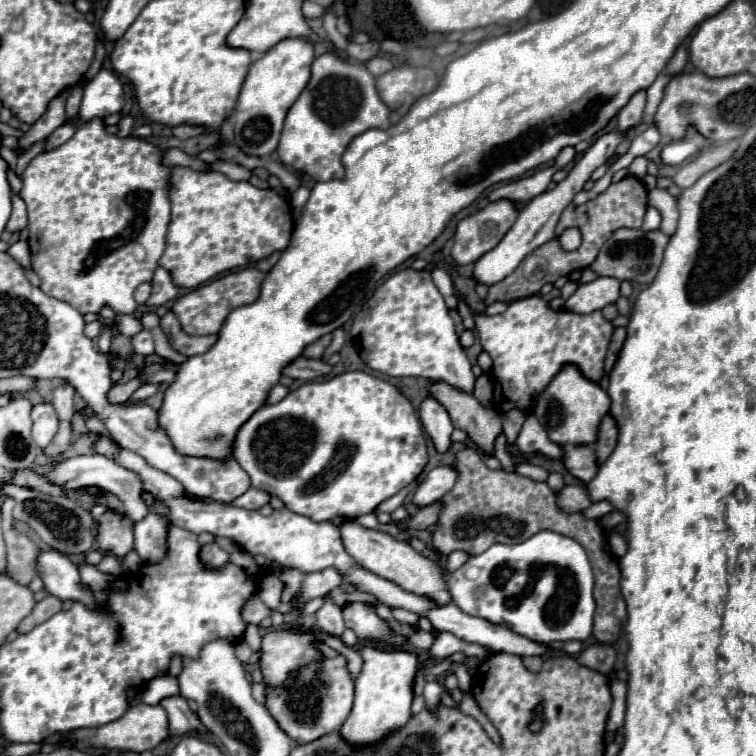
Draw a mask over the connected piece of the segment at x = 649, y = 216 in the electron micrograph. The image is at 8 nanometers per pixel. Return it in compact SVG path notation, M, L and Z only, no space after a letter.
M647 208L647 212L645 212L645 220L643 220L643 226L641 226L641 230L645 230L645 232L649 232L649 230L657 230L659 228L659 222L661 222L661 214L655 210L655 208Z

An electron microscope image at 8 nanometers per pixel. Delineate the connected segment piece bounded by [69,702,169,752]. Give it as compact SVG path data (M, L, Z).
M135 704L131 706L123 718L109 722L105 726L93 728L93 730L75 730L69 734L69 740L87 738L93 748L105 748L105 750L133 750L133 752L145 752L153 750L157 744L161 744L169 736L167 730L167 712L161 706L149 706L149 704Z

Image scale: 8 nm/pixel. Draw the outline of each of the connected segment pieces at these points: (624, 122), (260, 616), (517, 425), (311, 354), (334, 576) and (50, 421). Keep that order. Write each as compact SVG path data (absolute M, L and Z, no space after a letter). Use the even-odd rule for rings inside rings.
M639 90L631 96L631 100L627 102L627 106L623 106L617 114L619 118L619 124L617 128L619 130L629 130L629 128L635 128L641 124L641 118L643 118L643 110L645 110L645 90Z
M253 594L245 604L243 604L243 610L241 610L241 616L247 624L259 624L261 620L265 620L269 616L269 608L257 598L257 594Z
M511 410L503 416L503 432L507 436L507 444L515 444L523 422L525 422L525 414L519 410Z
M323 334L323 338L317 338L315 342L311 342L311 346L307 346L307 350L303 350L305 358L321 358L325 348L331 344L331 334Z
M325 568L321 572L307 574L307 578L303 582L303 588L301 588L301 594L299 594L299 598L295 602L309 602L311 598L325 596L335 586L341 586L341 584L343 584L343 574L339 574L339 570Z
M49 402L43 404L35 404L31 410L31 418L33 418L33 434L31 438L37 442L39 448L45 448L51 438L57 432L57 414L55 408Z

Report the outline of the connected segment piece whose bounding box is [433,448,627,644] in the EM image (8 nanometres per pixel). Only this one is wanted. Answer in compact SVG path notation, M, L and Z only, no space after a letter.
M471 448L457 454L455 468L459 470L459 480L455 488L447 496L443 496L445 508L433 532L433 548L443 556L449 556L455 550L475 556L487 550L495 542L501 544L525 542L527 538L531 538L541 530L555 530L563 536L577 540L585 548L589 560L593 562L593 572L595 572L593 594L597 610L593 622L593 636L597 638L597 642L613 644L619 636L621 622L625 620L627 610L619 586L621 582L619 562L607 550L607 538L601 524L597 520L585 518L581 512L573 514L563 512L555 502L557 494L549 488L547 482L535 482L517 472L489 470L483 464L483 460L477 456L477 452Z

